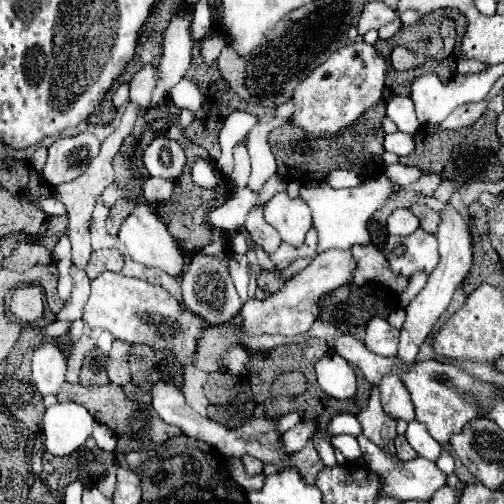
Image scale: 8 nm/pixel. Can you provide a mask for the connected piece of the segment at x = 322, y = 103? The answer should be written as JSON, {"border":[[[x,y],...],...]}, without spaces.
{"border":[[[368,43],[346,45],[338,55],[330,55],[320,67],[312,71],[294,91],[296,111],[292,123],[314,135],[334,135],[352,125],[366,109],[382,99],[386,79],[386,61]]]}

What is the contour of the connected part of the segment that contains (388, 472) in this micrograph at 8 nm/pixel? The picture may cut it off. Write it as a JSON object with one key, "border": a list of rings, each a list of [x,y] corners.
{"border":[[[362,433],[358,435],[358,443],[362,449],[362,457],[366,461],[366,465],[376,471],[382,477],[382,489],[390,495],[390,497],[398,497],[400,501],[428,501],[440,487],[446,485],[446,473],[442,473],[436,463],[428,461],[428,459],[414,459],[408,463],[396,461],[392,459],[388,453],[384,453],[380,447],[376,447],[370,439],[366,439]]]}

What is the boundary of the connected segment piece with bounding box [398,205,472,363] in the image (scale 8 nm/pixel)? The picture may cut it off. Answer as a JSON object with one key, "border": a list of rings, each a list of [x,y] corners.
{"border":[[[446,205],[446,209],[442,211],[442,223],[438,227],[436,239],[440,243],[440,263],[436,267],[436,271],[430,273],[426,287],[410,301],[410,305],[406,307],[406,321],[400,329],[400,347],[398,347],[398,357],[404,359],[406,363],[412,363],[422,347],[422,343],[426,341],[426,337],[430,335],[434,323],[438,321],[438,317],[446,311],[456,287],[460,285],[460,281],[466,277],[470,265],[472,265],[472,243],[470,243],[470,233],[468,227],[464,223],[464,219],[460,217],[460,213],[452,207]]]}

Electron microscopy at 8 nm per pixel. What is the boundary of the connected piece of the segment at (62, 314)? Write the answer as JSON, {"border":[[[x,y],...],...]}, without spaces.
{"border":[[[71,265],[71,276],[73,278],[73,288],[67,304],[56,315],[56,321],[73,320],[75,317],[82,318],[83,307],[89,297],[91,280],[85,270],[79,270]]]}

